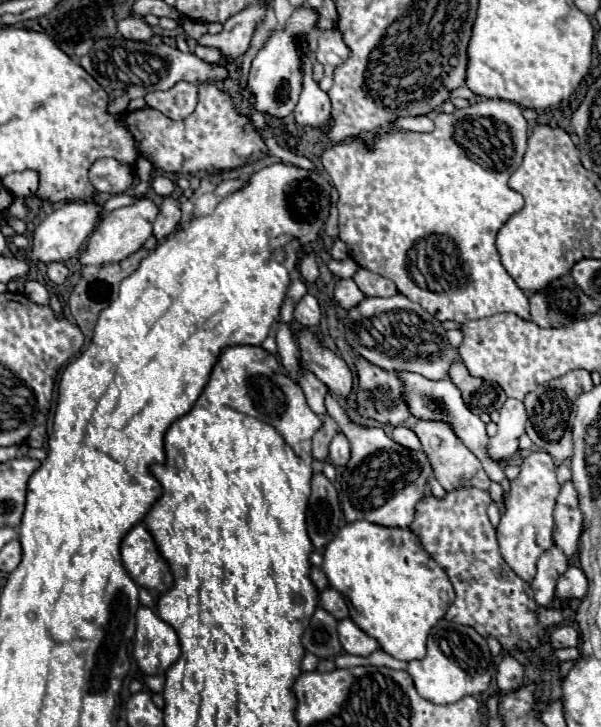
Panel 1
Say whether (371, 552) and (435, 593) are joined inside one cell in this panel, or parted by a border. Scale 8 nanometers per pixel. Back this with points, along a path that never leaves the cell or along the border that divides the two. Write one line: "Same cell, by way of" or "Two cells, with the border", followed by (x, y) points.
Same cell, by way of (395, 562), (410, 571), (419, 585)

